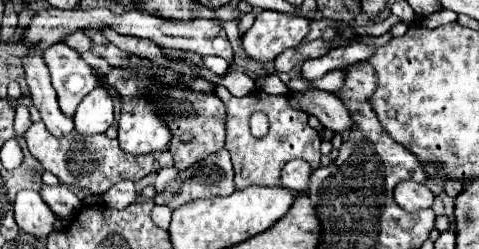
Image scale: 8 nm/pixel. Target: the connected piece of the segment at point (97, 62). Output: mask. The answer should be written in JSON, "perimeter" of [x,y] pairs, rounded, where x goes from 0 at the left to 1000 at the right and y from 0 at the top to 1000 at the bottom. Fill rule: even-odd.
{"perimeter":[[[175,209],[169,217],[173,241],[182,241],[182,257],[190,257],[194,273],[203,273],[211,297],[219,297],[223,281],[228,281],[228,257],[211,233],[211,225],[198,225],[198,217],[190,217],[190,209]]]}

